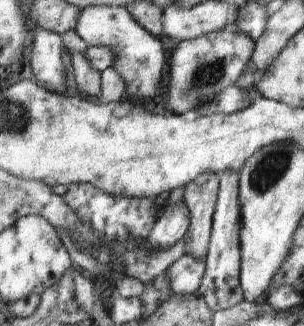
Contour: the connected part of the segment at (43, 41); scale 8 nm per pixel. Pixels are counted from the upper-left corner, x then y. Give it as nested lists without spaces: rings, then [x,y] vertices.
[[[36,24],[34,48],[29,54],[37,78],[51,86],[57,93],[66,93],[66,66],[64,66],[64,42],[60,33]]]

